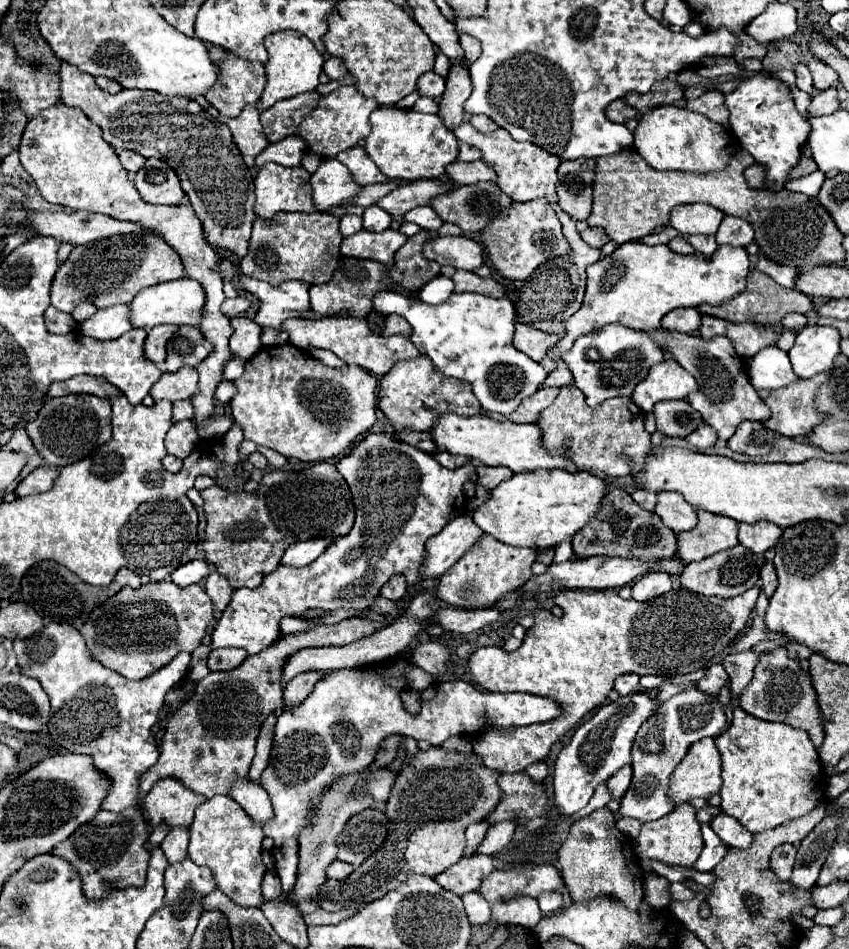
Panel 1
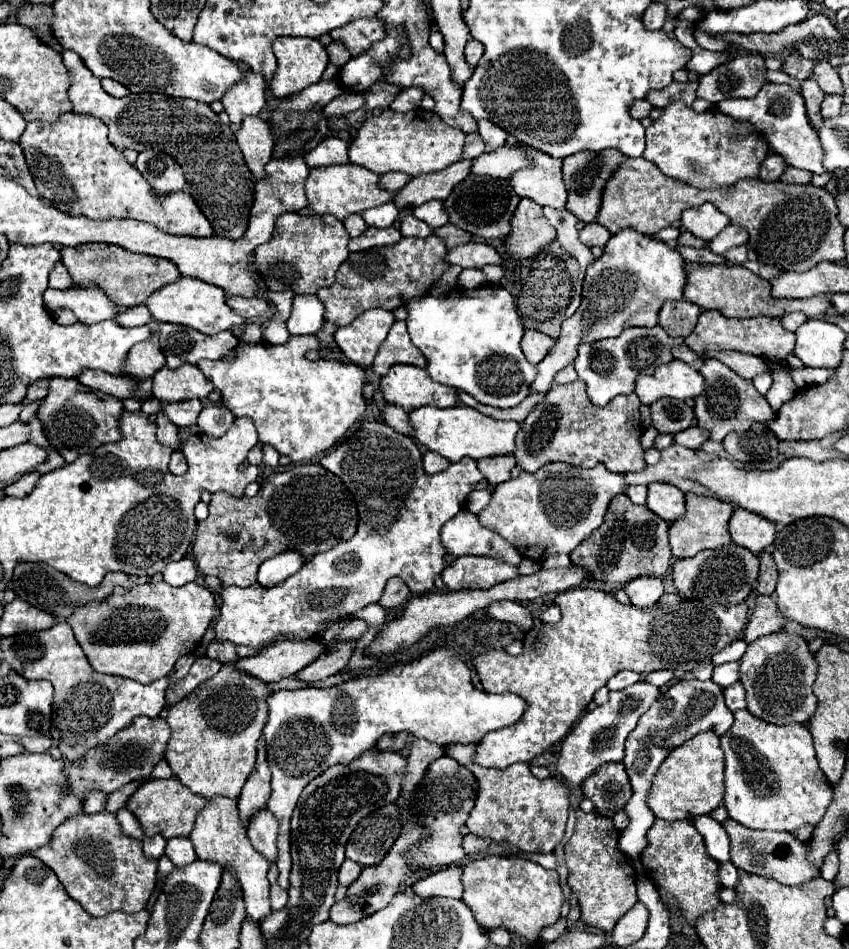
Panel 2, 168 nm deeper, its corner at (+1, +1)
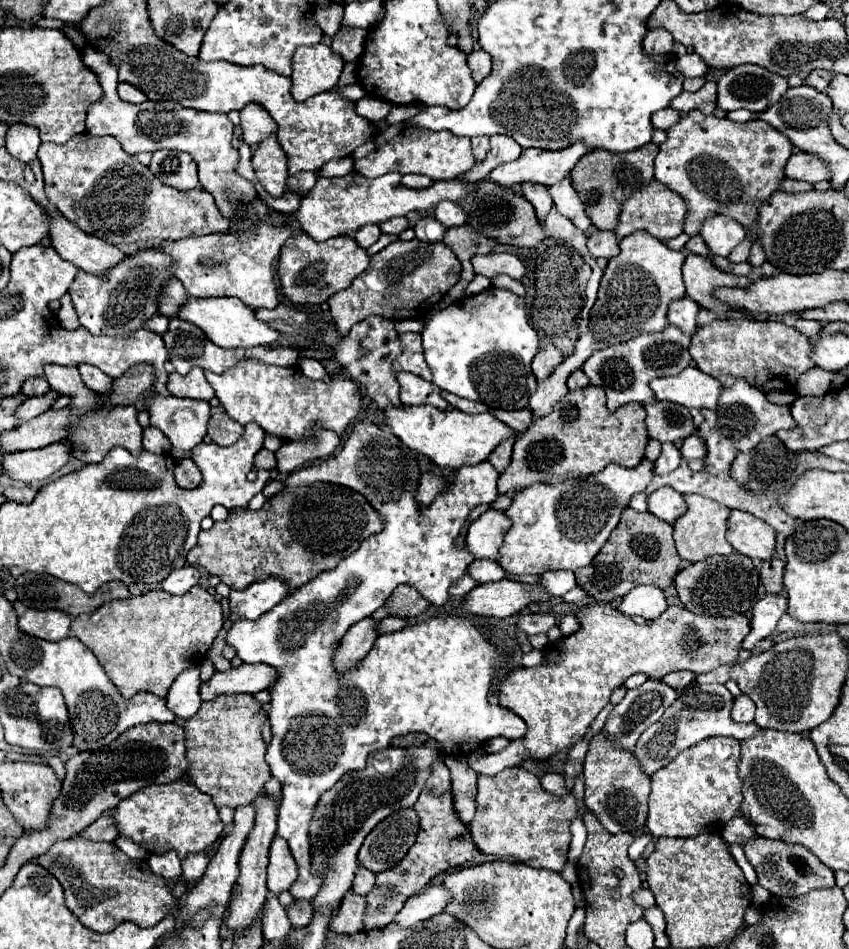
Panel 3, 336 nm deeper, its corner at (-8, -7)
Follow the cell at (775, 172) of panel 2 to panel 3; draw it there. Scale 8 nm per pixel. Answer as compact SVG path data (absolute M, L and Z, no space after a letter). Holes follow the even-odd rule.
M796 152L790 156L786 168L784 168L786 178L792 180L806 180L806 182L820 182L820 180L828 180L828 168L826 164L822 164L822 160L814 154L806 154L806 152Z

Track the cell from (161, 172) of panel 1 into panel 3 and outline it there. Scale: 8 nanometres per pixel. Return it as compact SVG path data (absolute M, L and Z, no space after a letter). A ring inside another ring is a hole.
M156 150L150 162L150 172L166 186L178 190L194 190L198 186L196 164L190 154L176 150Z

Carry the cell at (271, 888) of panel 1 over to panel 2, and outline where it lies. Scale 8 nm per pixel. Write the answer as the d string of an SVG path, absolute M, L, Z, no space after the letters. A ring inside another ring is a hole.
M273 884L271 886L271 908L279 910L279 908L285 908L285 904L287 904L287 890L283 890L279 884Z

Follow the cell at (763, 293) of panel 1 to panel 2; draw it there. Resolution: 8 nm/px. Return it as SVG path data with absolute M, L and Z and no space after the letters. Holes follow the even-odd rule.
M685 264L685 296L689 302L701 306L703 310L719 310L727 318L755 318L771 316L781 318L789 312L803 312L807 318L823 316L833 304L825 294L807 300L777 300L771 296L771 284L743 266L713 266L713 264Z

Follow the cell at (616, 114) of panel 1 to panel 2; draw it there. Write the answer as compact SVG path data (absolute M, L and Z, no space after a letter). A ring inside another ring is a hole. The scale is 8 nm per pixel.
M637 100L637 102L631 106L631 114L633 114L633 118L637 118L637 120L647 118L651 110L653 110L653 106L651 106L647 100Z

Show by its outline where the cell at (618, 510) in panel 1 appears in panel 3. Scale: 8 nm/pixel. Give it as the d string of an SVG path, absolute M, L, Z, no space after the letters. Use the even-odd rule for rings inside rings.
M626 508L618 526L614 528L614 536L606 540L602 552L598 552L598 556L586 568L576 570L574 574L576 584L582 586L592 598L598 602L612 602L614 598L626 596L640 584L652 584L664 590L678 574L680 562L682 560L676 554L672 540L672 524L656 518L650 512L636 512L634 508Z

